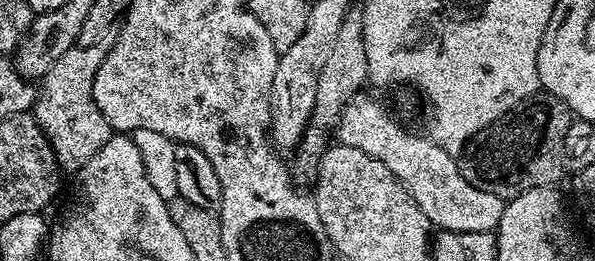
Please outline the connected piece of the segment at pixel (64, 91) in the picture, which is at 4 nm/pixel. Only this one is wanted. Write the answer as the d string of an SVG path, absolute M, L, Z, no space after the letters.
M101 43L67 49L67 53L63 53L63 57L59 57L59 61L55 61L44 79L40 80L31 114L39 129L43 129L62 172L80 171L109 140L110 125L103 113L99 113L99 105L95 105L93 96L95 73L99 73L99 65L103 65L105 52L106 48Z

